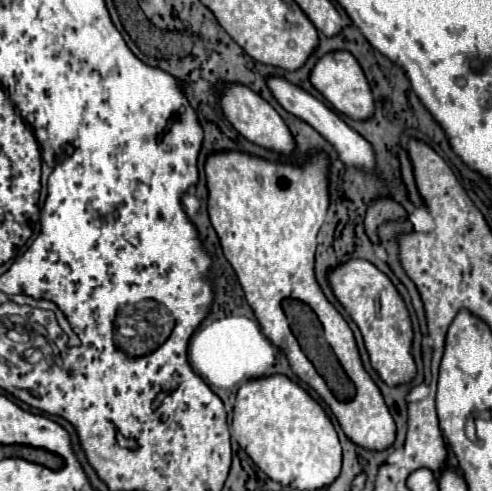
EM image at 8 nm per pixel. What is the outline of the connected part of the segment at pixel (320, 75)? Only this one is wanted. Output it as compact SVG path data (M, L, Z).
M338 50L338 52L330 52L324 58L320 58L320 62L314 66L310 74L310 82L340 114L354 118L354 120L368 120L374 114L372 90L368 86L368 80L360 64L356 62L356 58L350 52Z

